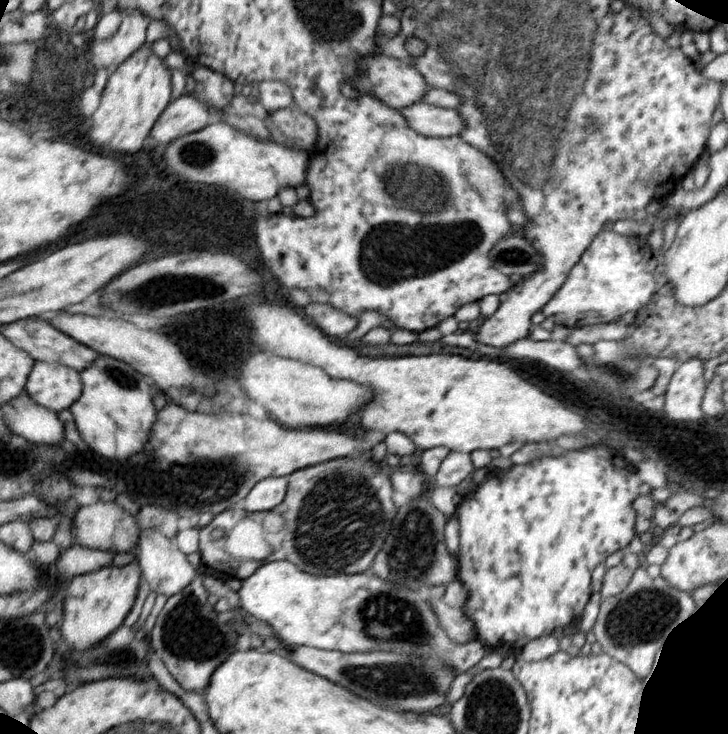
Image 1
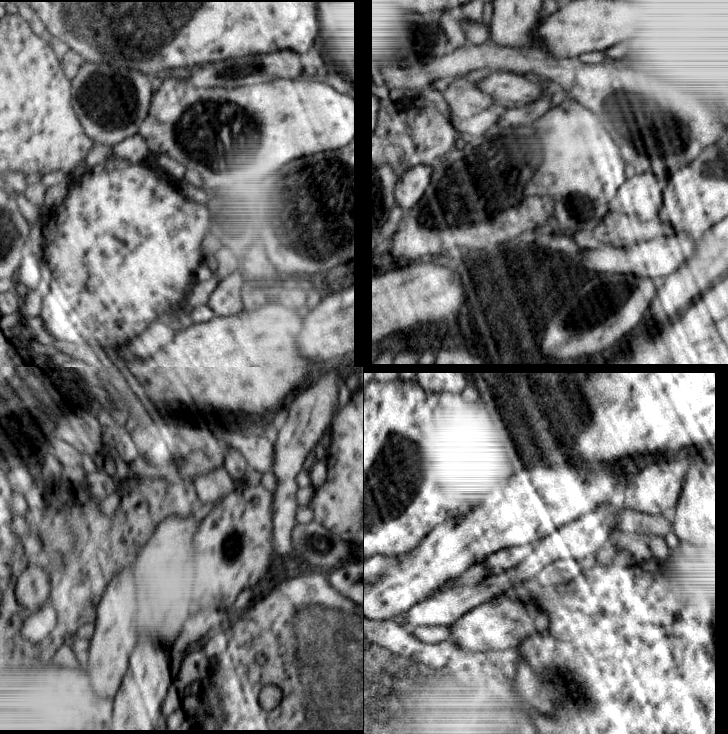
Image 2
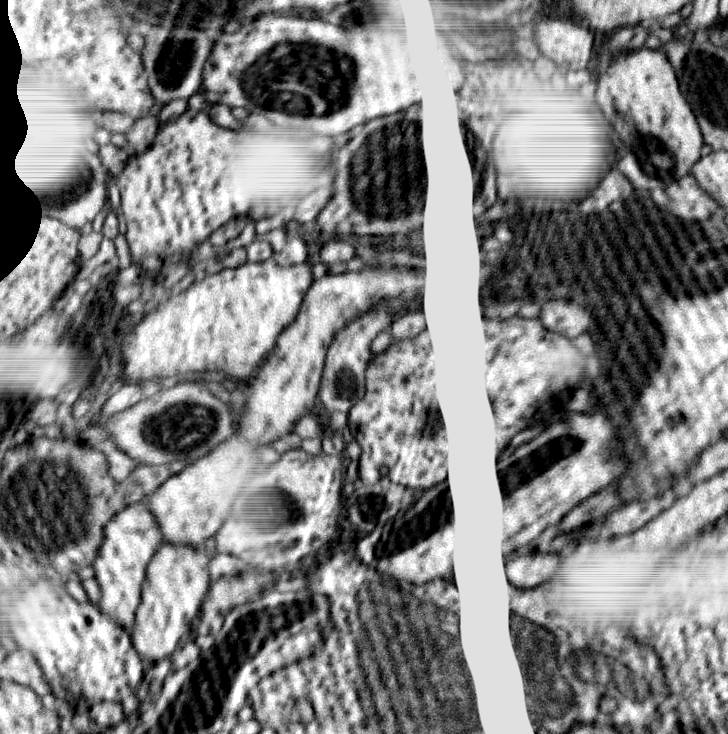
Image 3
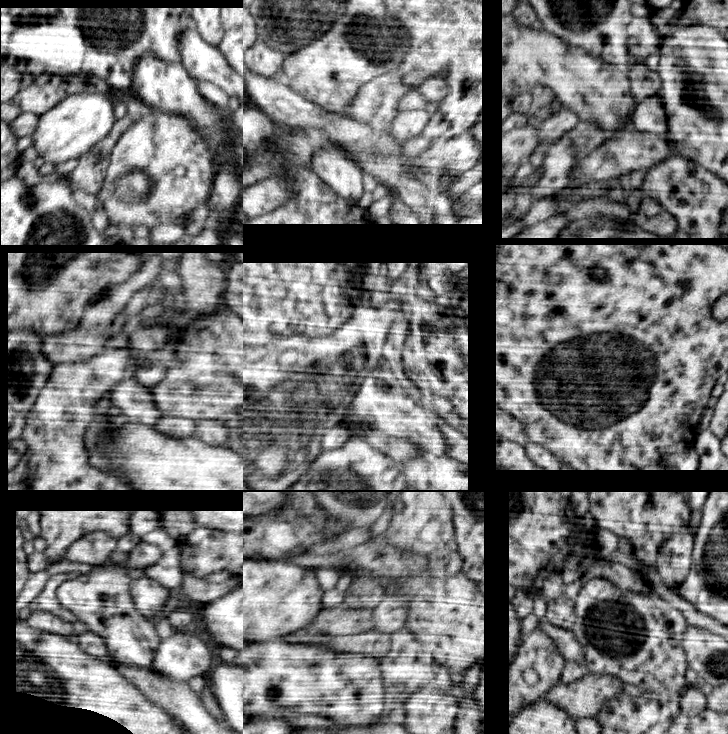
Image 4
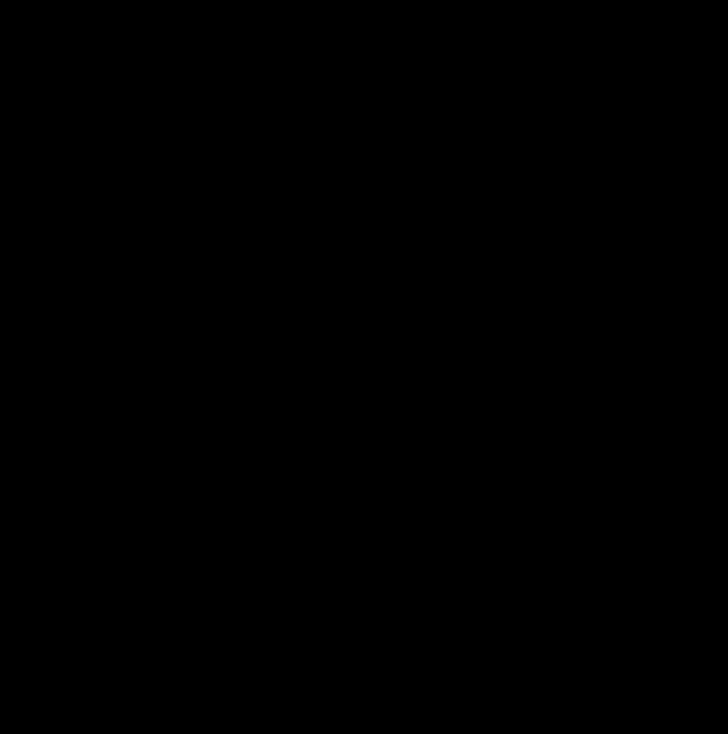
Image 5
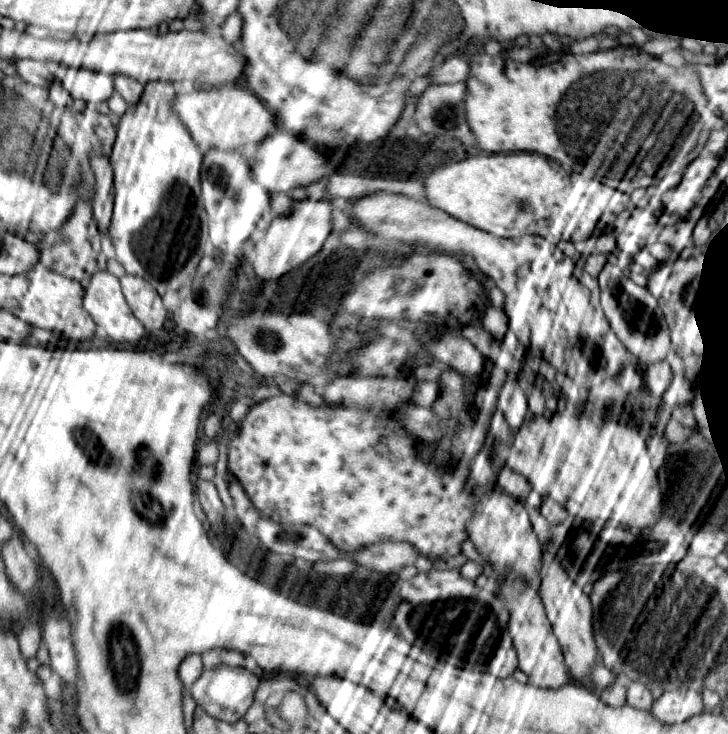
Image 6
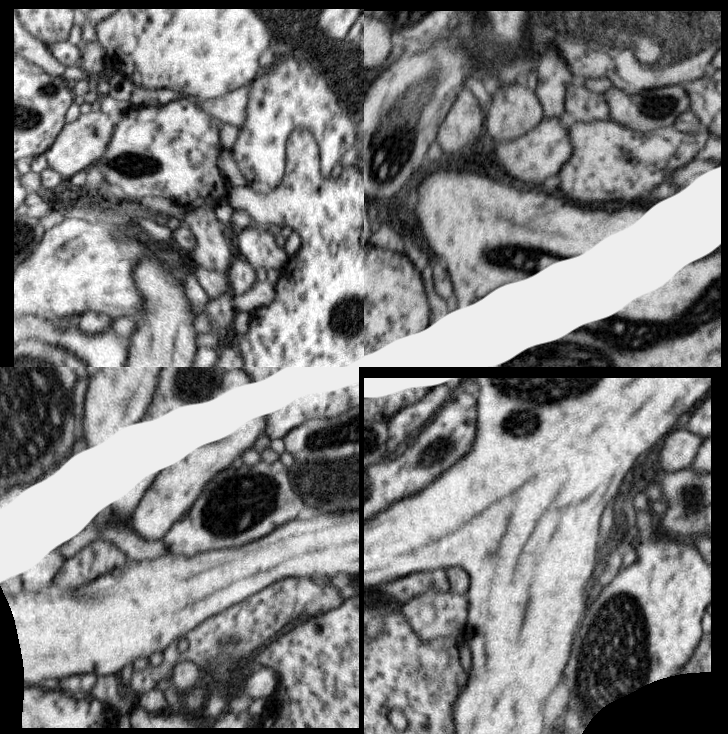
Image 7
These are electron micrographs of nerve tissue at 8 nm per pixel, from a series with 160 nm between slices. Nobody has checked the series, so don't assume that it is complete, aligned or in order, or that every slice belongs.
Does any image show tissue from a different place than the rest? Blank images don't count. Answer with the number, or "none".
4

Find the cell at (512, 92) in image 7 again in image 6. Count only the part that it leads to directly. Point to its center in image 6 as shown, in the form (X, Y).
(145, 305)

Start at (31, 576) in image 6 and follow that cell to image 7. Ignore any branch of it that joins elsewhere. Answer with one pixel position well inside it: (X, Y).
(678, 453)

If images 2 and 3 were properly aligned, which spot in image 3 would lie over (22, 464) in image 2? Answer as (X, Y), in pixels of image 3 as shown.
(12, 433)

